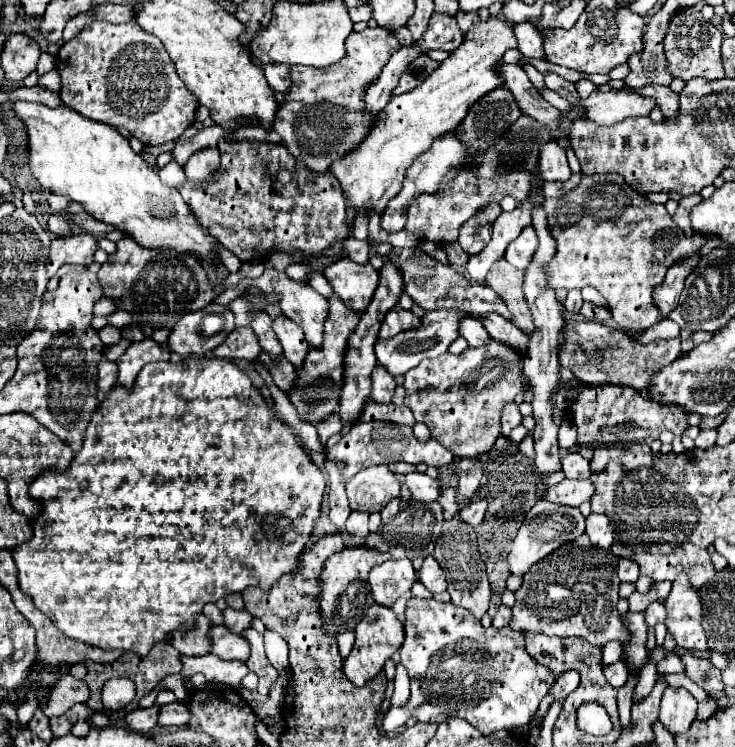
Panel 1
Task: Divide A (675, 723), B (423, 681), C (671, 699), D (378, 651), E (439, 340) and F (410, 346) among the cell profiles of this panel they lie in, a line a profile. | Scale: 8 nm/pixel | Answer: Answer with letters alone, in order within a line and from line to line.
A C
B
D
E F

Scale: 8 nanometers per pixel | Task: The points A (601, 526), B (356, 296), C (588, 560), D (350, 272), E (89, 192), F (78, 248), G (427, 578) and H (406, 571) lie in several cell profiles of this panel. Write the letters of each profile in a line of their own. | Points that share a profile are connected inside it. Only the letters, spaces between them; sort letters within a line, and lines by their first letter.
A
B D
C
E
F
G
H

